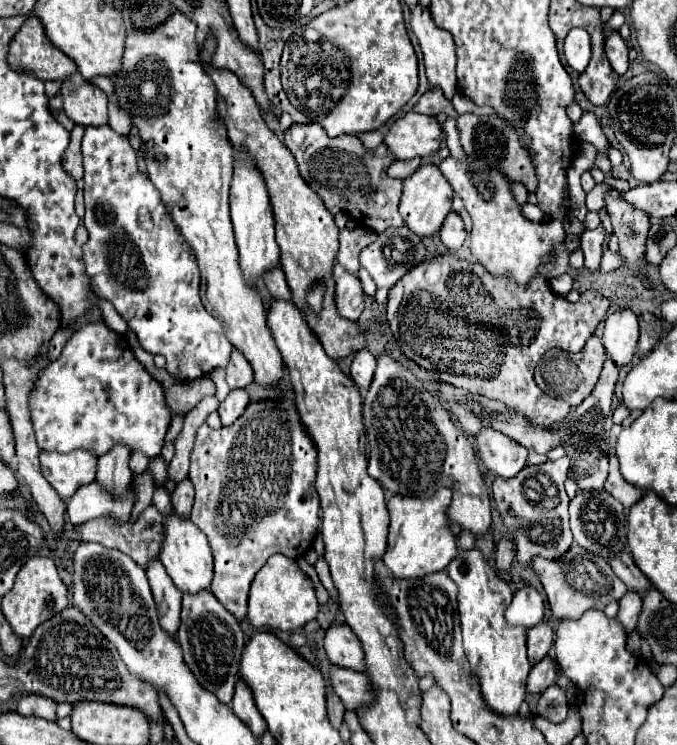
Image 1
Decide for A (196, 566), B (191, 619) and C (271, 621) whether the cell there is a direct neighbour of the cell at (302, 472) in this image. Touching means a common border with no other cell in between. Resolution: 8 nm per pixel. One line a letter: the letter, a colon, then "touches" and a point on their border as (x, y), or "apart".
A: touches (210, 549)
B: touches (224, 606)
C: touches (258, 572)

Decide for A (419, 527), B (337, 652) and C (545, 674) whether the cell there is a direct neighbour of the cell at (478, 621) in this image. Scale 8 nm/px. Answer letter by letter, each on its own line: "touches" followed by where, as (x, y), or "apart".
A: touches (452, 559)
B: apart
C: touches (526, 679)

